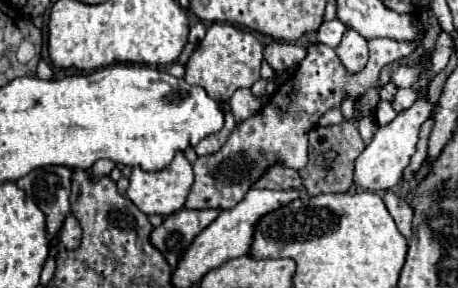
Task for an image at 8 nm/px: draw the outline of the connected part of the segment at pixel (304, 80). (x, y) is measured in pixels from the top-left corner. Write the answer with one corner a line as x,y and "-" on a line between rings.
371,39
369,41
369,63
367,67
351,75
343,63
339,61
337,53
331,47
317,43
307,47
307,57
301,61
299,69
279,85
277,93
271,97
267,107
263,107
257,115
249,117
241,125
235,127
227,145
219,153
199,157
193,165
195,183
189,191
187,209
231,209
235,207
251,185
265,173
269,165
275,161
285,163
287,167
303,169
307,165
307,131
317,125
317,121
329,111
331,107
339,107
343,93
347,91
353,99
359,99
367,89
375,87
379,71
399,61
401,57
409,55
419,41
415,43
399,43
393,39

